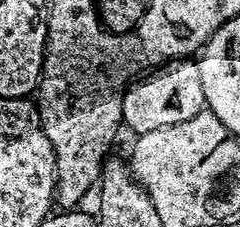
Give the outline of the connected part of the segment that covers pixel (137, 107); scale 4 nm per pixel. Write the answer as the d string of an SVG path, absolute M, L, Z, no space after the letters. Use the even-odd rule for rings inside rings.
M175 60L163 65L131 81L122 94L122 120L125 129L130 129L134 136L152 132L155 128L168 128L168 124L184 124L184 120L192 120L192 116L204 109L204 84L194 60Z

